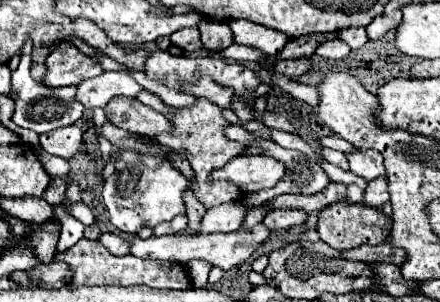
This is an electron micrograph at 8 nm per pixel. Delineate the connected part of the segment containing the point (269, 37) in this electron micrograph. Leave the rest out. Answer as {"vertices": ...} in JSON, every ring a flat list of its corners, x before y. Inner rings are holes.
{"vertices":[[230,20,228,24,234,34,234,42,258,48,268,56,278,56,288,40,288,36,284,36,282,32,268,30,264,26,248,22,248,20]]}

